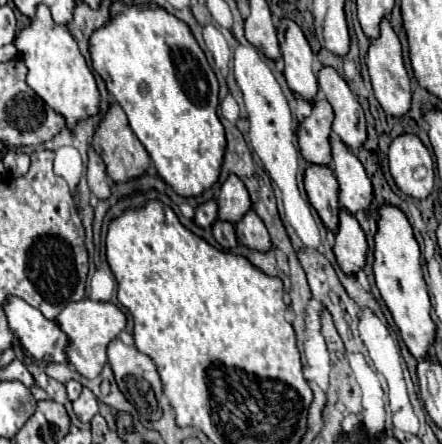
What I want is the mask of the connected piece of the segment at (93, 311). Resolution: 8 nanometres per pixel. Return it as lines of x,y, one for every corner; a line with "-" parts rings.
81,299
77,303
69,303
57,317
55,323
63,329
63,333
67,335
67,361
69,365
73,365
73,369
87,377
87,379
95,379
103,365
107,363
107,345
109,341
113,341
115,337
119,337
119,333
125,329
125,315
121,313
121,309
113,303
103,303
103,301
91,301
91,299

